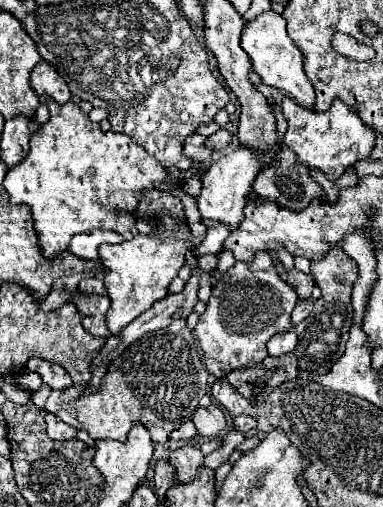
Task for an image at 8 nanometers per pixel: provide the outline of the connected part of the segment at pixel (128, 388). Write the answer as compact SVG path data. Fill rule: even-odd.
M180 319L128 345L110 363L96 391L82 395L82 385L52 391L44 409L58 415L64 423L88 431L94 441L114 439L124 443L132 425L144 425L154 443L166 443L168 435L198 409L200 397L208 391L208 375L198 357L194 333L188 329L186 319Z

